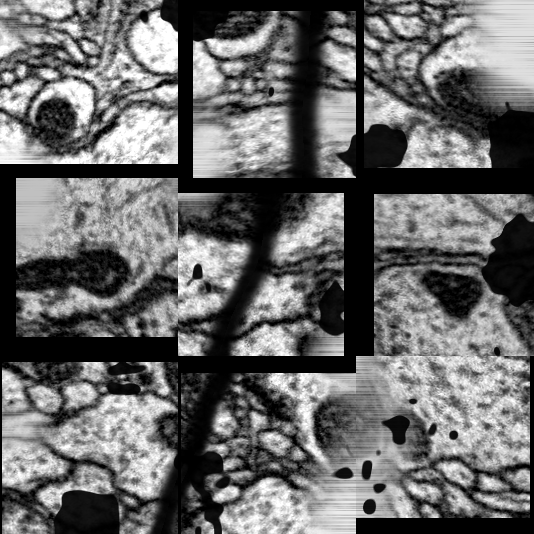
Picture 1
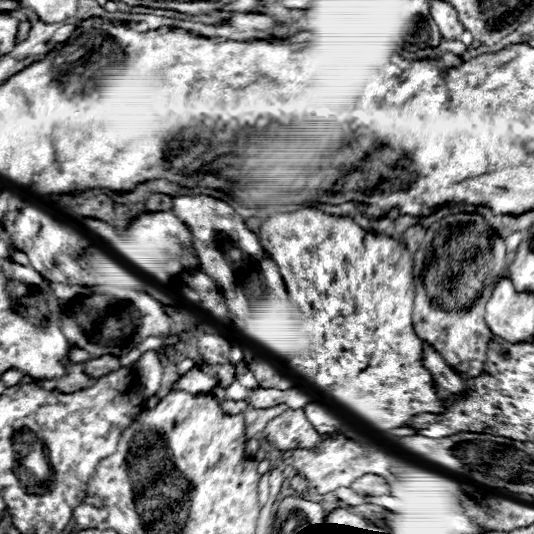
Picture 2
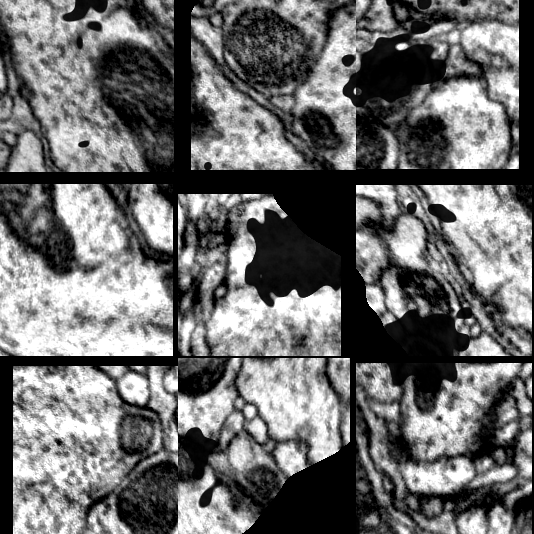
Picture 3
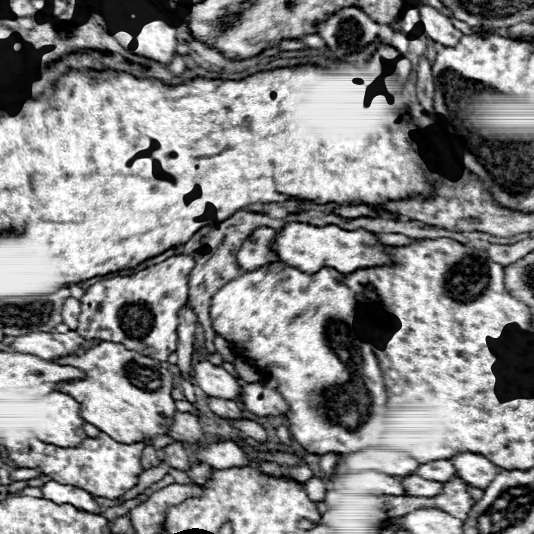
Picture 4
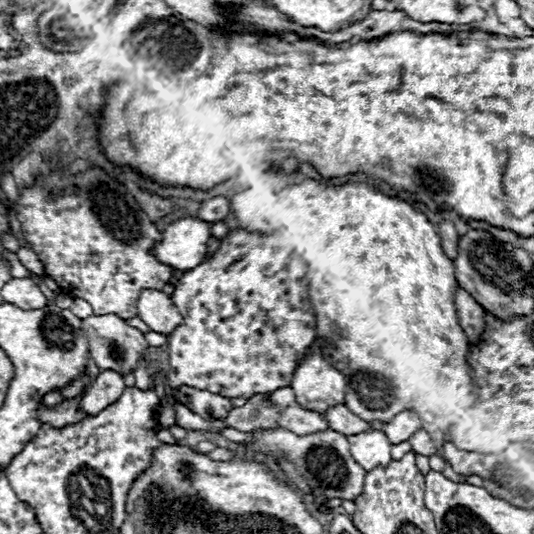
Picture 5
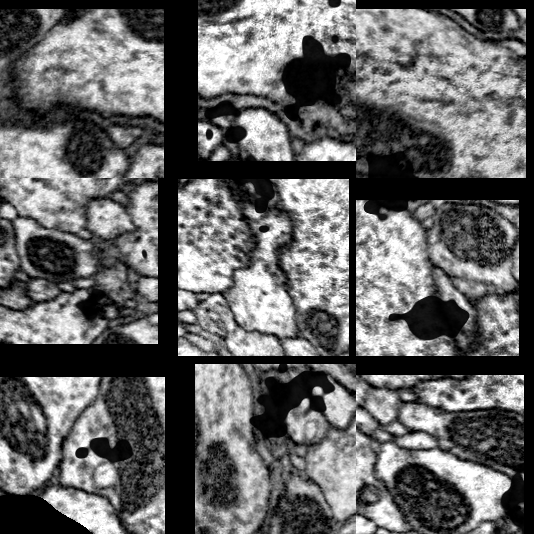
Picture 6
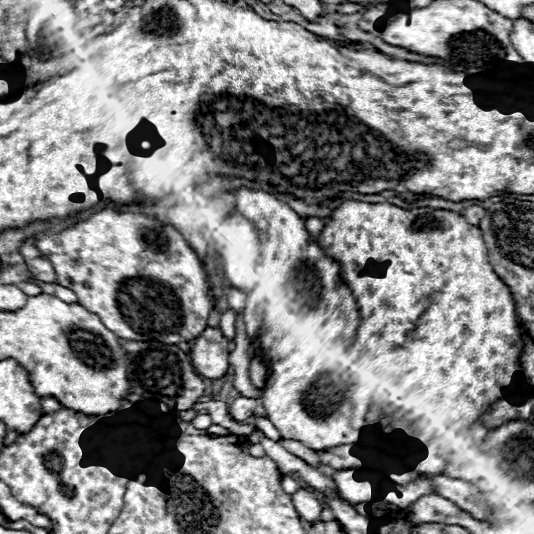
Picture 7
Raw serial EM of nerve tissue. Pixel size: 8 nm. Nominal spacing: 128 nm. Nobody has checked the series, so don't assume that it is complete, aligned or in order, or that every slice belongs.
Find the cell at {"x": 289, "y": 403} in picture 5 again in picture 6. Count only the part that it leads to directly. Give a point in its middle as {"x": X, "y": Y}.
{"x": 254, "y": 346}

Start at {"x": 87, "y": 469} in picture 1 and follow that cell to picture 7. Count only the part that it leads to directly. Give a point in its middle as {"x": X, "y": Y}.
{"x": 2, "y": 392}

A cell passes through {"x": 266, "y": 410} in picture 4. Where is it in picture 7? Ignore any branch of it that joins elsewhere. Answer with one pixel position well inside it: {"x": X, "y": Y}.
{"x": 243, "y": 408}

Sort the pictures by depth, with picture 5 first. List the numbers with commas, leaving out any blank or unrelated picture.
5, 6, 2, 7, 3, 1, 4

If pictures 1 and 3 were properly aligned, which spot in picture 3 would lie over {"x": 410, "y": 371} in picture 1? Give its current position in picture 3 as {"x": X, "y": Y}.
{"x": 84, "y": 450}

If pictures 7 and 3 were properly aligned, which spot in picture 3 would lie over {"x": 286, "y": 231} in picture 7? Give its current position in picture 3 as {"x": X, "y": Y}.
{"x": 405, "y": 458}

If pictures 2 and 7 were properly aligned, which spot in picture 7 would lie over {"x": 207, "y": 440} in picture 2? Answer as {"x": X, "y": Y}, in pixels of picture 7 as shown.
{"x": 231, "y": 471}

